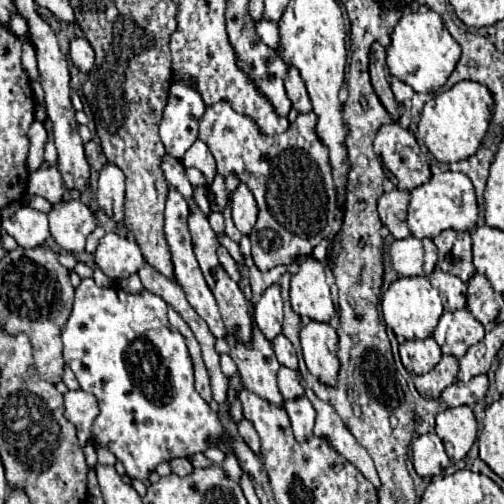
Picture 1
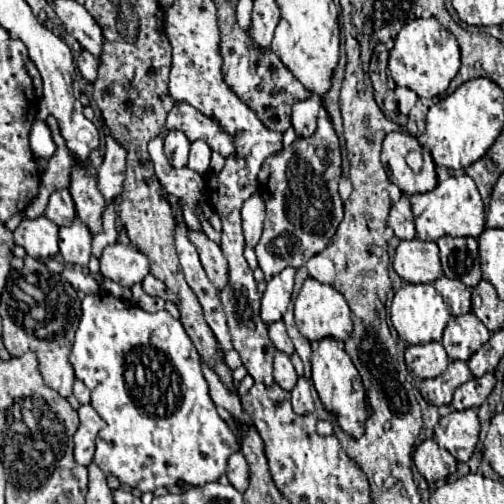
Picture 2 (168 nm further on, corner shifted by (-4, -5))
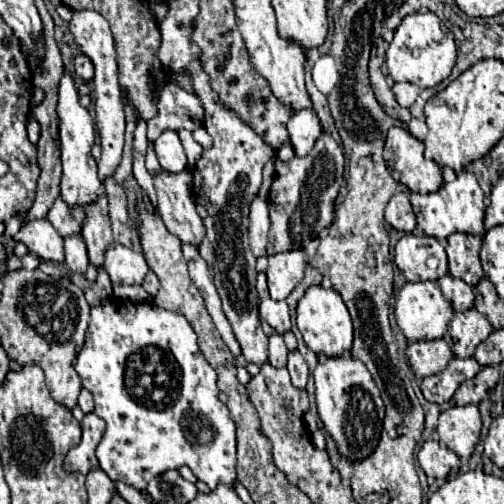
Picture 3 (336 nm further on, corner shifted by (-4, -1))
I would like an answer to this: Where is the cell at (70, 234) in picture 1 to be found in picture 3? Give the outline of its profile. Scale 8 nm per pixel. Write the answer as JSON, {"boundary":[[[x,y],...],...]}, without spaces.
{"boundary":[[[73,234],[73,236],[65,238],[65,264],[71,272],[85,274],[89,256],[87,256],[87,246],[85,246],[81,234]]]}

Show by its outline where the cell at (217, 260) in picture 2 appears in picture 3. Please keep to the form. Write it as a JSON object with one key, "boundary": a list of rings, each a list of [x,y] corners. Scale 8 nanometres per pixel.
{"boundary":[[[161,170],[153,180],[157,190],[157,212],[167,230],[179,236],[181,242],[199,246],[205,226],[195,210],[195,202],[189,198],[191,174],[169,174]]]}

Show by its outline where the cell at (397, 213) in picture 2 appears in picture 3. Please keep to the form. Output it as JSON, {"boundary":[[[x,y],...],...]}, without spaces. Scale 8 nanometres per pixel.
{"boundary":[[[397,192],[387,208],[385,208],[385,220],[401,232],[413,232],[415,230],[415,214],[411,210],[411,202],[409,196],[405,192]]]}

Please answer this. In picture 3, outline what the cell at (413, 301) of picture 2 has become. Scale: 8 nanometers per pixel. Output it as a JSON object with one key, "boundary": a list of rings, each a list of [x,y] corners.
{"boundary":[[[407,282],[395,296],[395,320],[409,342],[443,338],[453,314],[455,312],[443,298],[437,282]]]}

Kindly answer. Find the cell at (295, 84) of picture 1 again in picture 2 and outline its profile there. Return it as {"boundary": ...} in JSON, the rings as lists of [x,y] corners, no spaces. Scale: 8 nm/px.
{"boundary":[[[311,96],[303,102],[295,102],[293,114],[291,114],[291,126],[295,128],[297,136],[313,136],[317,128],[317,112],[321,108],[321,100]]]}

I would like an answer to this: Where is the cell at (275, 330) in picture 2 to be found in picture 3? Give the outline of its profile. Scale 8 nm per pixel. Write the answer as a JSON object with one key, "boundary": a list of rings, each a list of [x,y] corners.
{"boundary":[[[259,272],[259,276],[257,276],[257,292],[259,292],[259,316],[261,316],[263,320],[267,320],[267,324],[269,324],[277,334],[289,332],[291,322],[289,322],[287,302],[275,302],[275,300],[269,298],[265,272]]]}

